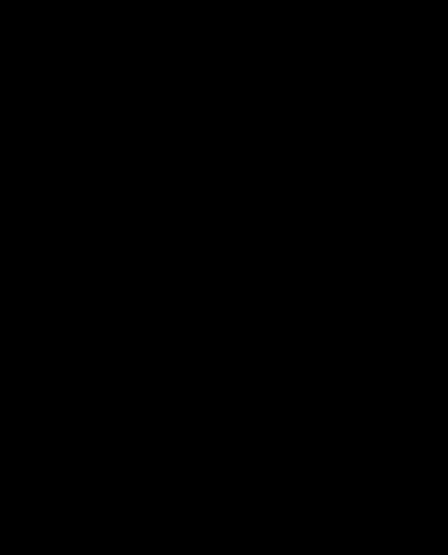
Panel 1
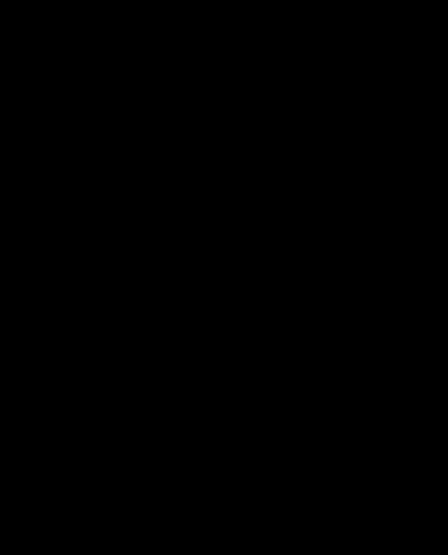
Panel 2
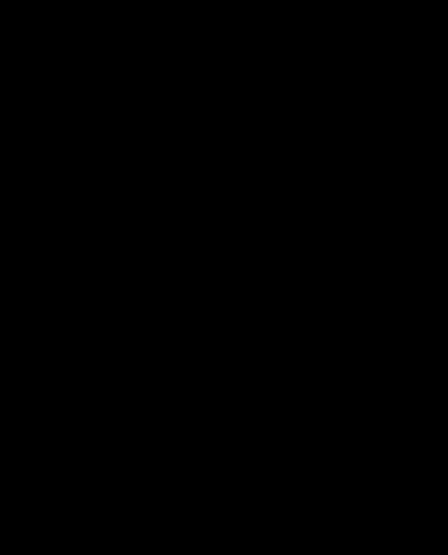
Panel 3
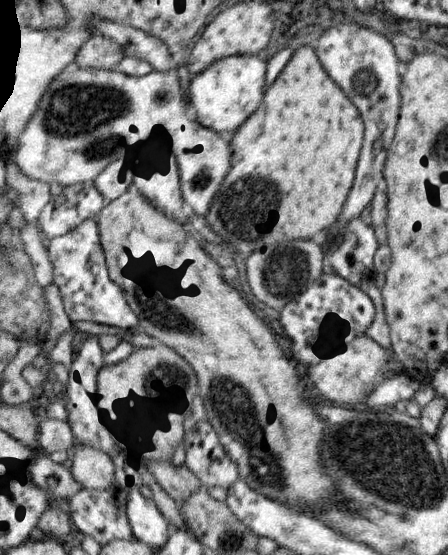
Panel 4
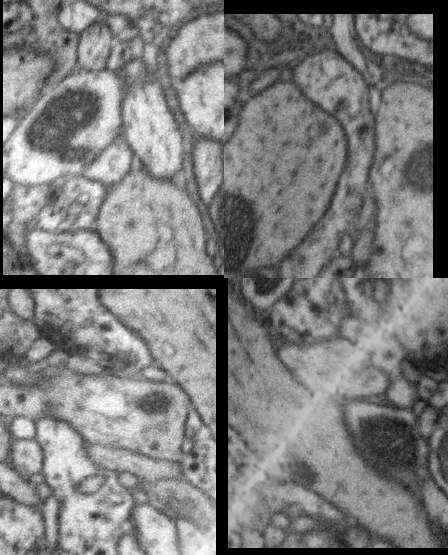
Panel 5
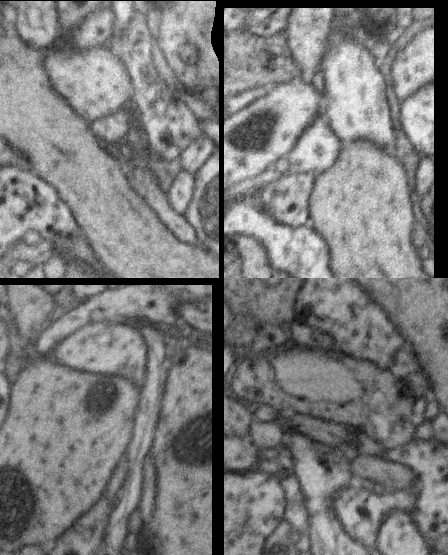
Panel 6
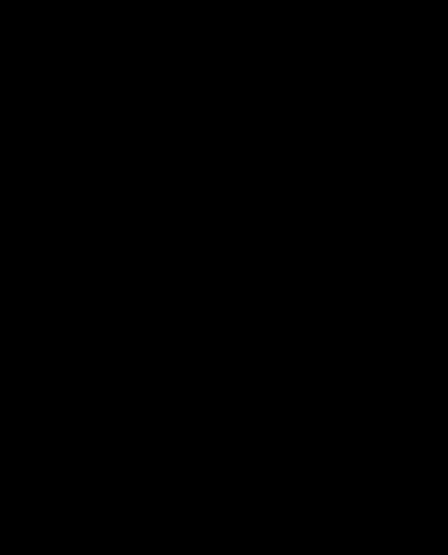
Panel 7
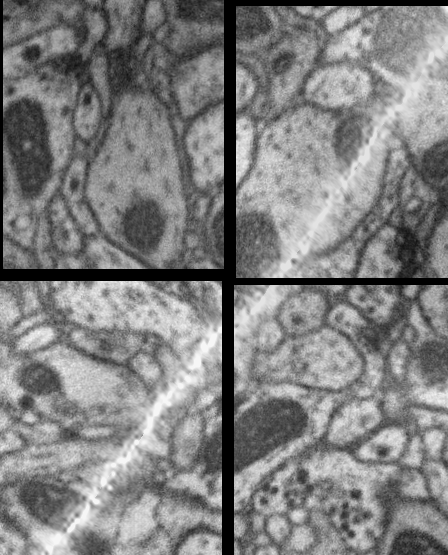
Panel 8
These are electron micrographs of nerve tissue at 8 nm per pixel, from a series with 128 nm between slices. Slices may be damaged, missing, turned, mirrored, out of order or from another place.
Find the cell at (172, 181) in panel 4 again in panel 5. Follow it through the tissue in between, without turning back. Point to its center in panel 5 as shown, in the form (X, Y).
(149, 126)

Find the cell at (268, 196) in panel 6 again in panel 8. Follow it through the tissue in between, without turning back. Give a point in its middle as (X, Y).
(74, 190)

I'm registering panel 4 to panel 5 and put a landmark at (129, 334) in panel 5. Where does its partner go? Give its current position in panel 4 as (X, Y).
(136, 307)

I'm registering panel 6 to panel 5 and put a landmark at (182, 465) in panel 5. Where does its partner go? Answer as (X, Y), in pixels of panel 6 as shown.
(408, 450)

